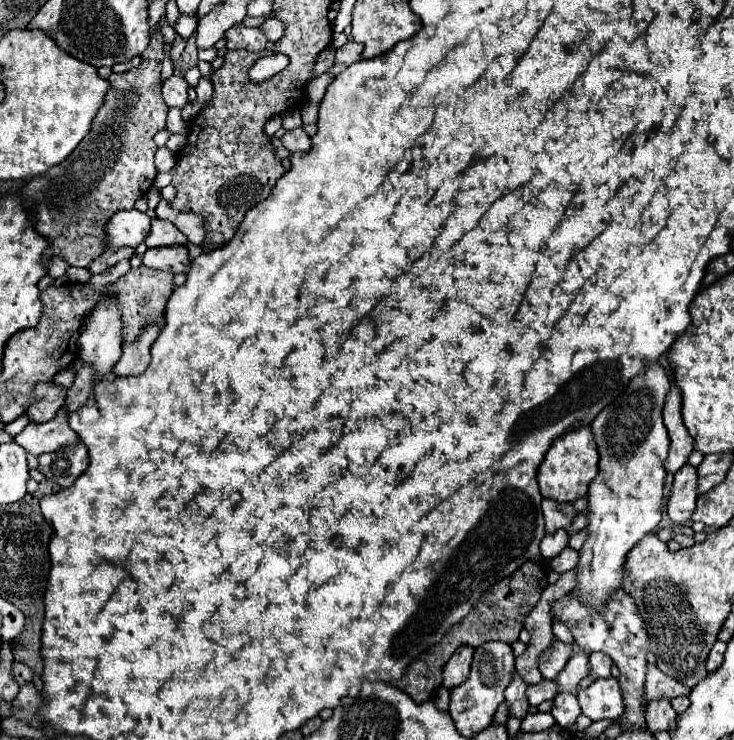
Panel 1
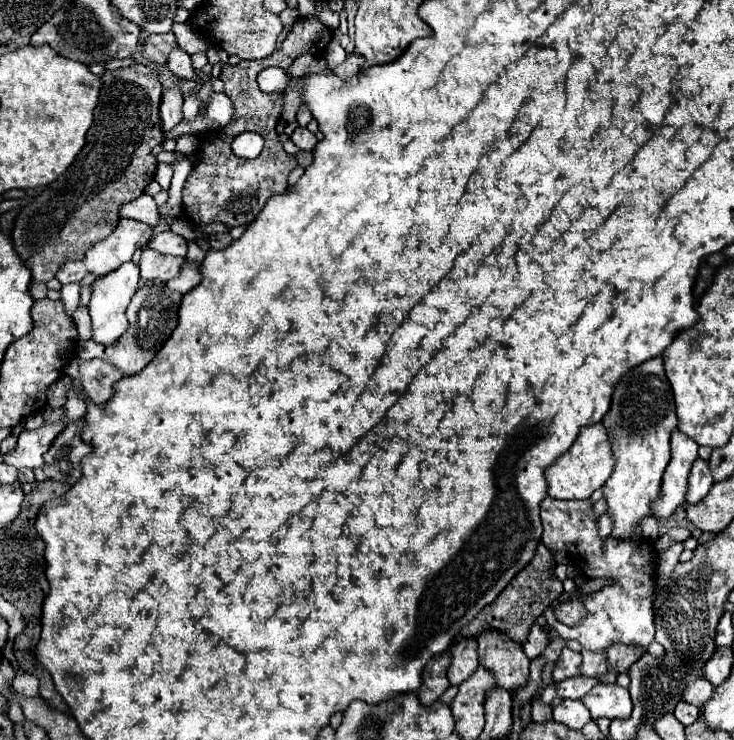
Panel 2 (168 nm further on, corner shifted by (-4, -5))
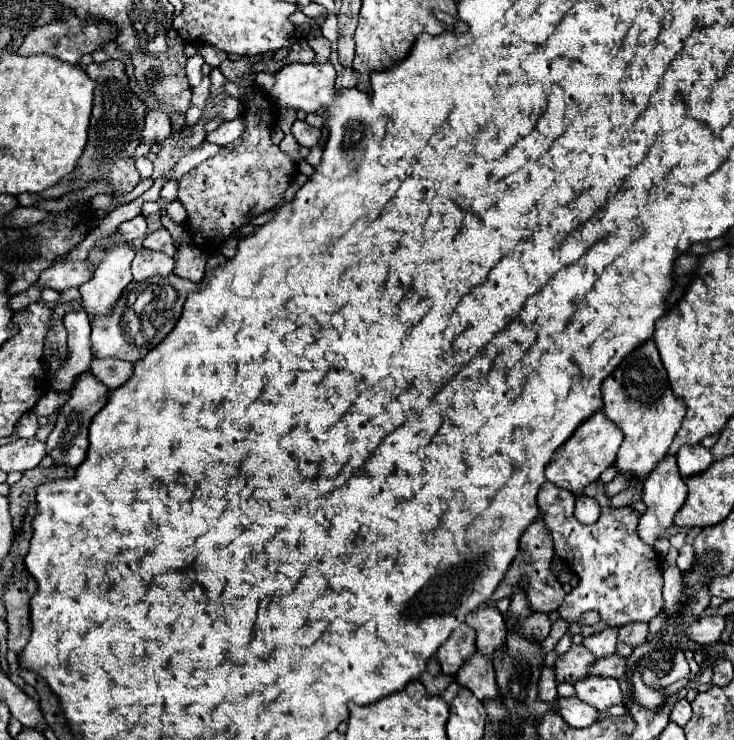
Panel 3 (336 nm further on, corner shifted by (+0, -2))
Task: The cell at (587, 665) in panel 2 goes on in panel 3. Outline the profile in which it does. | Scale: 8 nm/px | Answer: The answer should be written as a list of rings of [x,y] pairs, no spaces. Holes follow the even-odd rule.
[[[606,627],[600,633],[594,633],[590,637],[584,639],[584,645],[600,659],[606,655],[612,655],[616,651],[616,643],[618,643],[618,627]]]

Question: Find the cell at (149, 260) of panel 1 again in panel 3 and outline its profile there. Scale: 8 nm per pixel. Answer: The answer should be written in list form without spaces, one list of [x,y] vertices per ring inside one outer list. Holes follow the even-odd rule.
[[[138,249],[136,257],[132,261],[132,275],[134,281],[144,281],[148,277],[160,275],[166,277],[170,275],[174,269],[174,259],[168,255],[162,255],[158,251],[150,251],[150,249]]]

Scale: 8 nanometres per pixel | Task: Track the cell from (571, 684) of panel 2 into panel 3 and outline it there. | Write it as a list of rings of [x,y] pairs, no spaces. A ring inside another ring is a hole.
[[[612,653],[612,655],[606,655],[606,657],[598,659],[598,661],[590,667],[590,675],[620,679],[620,677],[624,677],[624,669],[626,669],[626,659],[622,659],[622,657],[618,657],[616,653]]]

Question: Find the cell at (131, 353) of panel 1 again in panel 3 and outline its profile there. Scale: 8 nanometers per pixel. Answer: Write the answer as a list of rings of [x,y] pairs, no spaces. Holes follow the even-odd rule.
[[[168,275],[168,277],[150,277],[146,281],[132,281],[118,303],[114,305],[108,317],[94,317],[92,325],[92,353],[96,359],[124,359],[130,363],[140,361],[152,347],[156,347],[176,325],[186,295],[196,291],[200,283]]]

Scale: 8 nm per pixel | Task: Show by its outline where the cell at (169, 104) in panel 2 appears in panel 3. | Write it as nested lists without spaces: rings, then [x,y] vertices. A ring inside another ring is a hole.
[[[162,109],[150,111],[146,115],[146,123],[144,123],[144,129],[140,133],[140,141],[142,143],[162,143],[170,135],[172,135],[170,115],[166,111],[162,111]]]

